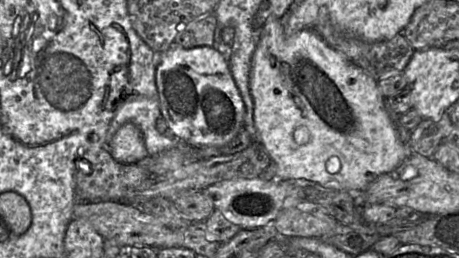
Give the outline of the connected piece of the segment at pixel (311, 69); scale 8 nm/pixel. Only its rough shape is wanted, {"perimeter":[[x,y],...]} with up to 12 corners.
{"perimeter":[[311,29],[259,31],[277,179],[363,194],[410,152],[377,80]]}

